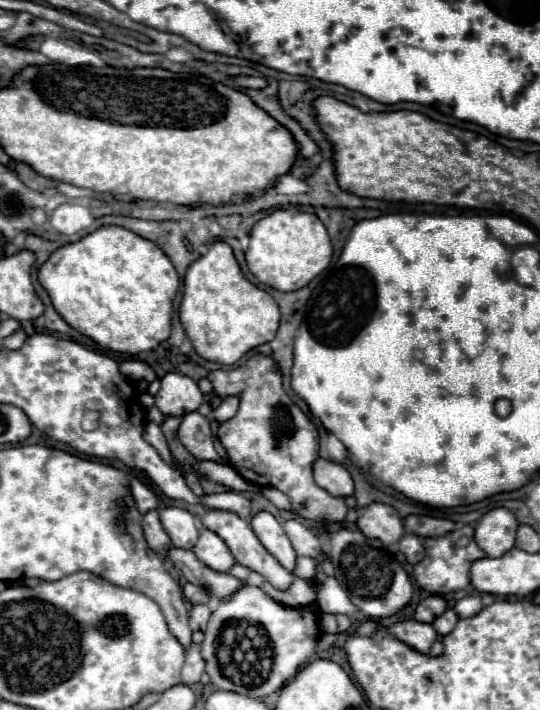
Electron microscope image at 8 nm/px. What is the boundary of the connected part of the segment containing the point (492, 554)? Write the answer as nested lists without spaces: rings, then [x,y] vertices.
[[[494,508],[484,514],[476,526],[474,540],[488,558],[500,558],[514,546],[518,520],[506,508]]]

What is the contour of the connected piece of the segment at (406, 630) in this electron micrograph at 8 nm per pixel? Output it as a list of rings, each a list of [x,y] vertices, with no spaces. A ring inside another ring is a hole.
[[[404,620],[404,622],[396,622],[388,628],[388,632],[406,642],[408,646],[412,646],[414,650],[418,652],[424,652],[428,654],[430,652],[430,646],[432,642],[438,638],[436,630],[432,628],[432,624],[424,624],[424,622],[418,622],[418,620]]]

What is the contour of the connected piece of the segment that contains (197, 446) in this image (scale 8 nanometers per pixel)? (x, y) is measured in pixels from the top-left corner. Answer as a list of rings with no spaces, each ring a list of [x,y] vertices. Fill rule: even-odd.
[[[190,412],[182,418],[178,428],[178,438],[184,448],[198,460],[218,460],[220,456],[214,450],[210,420],[200,412]]]

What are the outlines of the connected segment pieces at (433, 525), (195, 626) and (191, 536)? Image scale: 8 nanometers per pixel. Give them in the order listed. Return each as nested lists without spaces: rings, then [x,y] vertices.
[[[408,516],[404,520],[404,526],[410,534],[416,536],[444,536],[454,530],[454,522],[446,518],[434,518],[434,516]]]
[[[206,604],[192,606],[192,612],[190,612],[190,628],[192,630],[206,630],[206,624],[208,624],[210,614],[212,614],[212,608],[206,606]]]
[[[164,508],[160,510],[160,520],[176,548],[194,548],[198,540],[196,518],[184,508]]]

